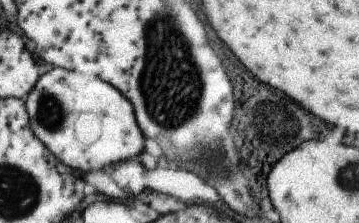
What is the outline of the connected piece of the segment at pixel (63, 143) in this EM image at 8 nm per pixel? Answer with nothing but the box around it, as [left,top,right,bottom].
[25,67,144,171]

